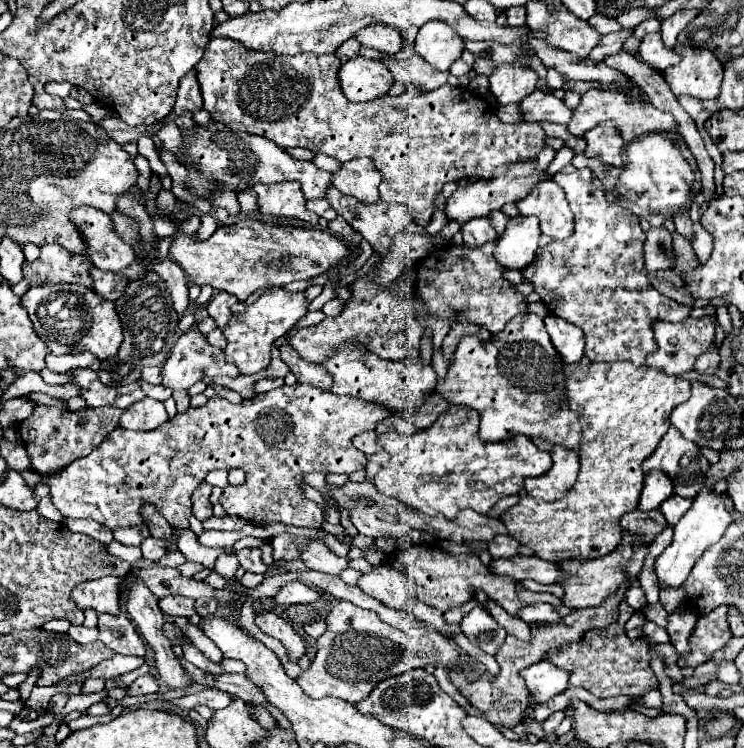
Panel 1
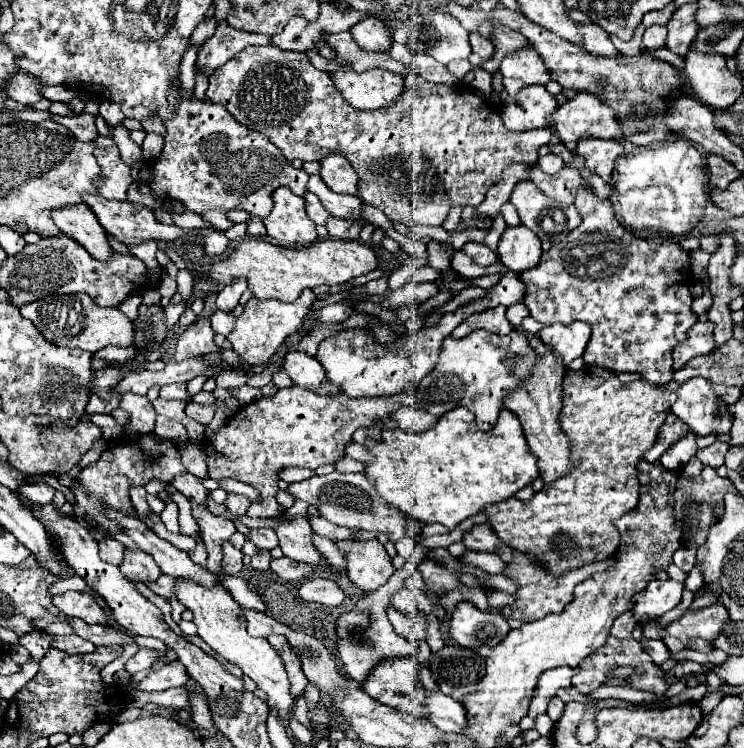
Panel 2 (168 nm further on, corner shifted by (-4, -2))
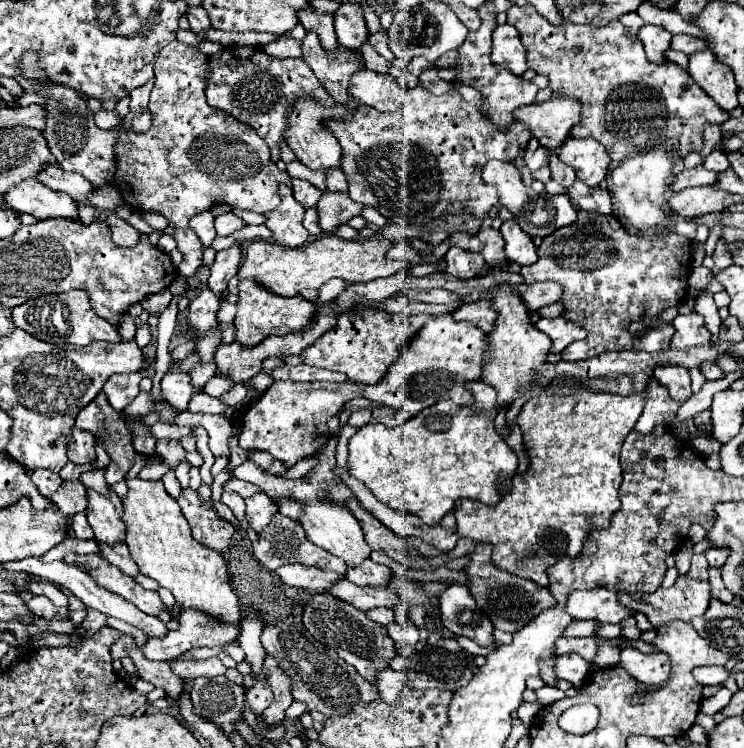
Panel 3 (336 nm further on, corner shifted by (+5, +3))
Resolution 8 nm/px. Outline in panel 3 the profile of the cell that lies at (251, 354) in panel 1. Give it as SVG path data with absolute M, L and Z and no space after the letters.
M240 279L240 299L238 299L238 313L234 319L236 325L236 341L240 341L246 347L258 345L260 341L264 341L270 335L278 335L278 327L286 327L286 333L290 331L298 331L304 325L310 323L310 319L314 317L314 313L318 311L316 303L306 301L304 297L278 297L276 293L264 289L264 285L258 285L254 279Z

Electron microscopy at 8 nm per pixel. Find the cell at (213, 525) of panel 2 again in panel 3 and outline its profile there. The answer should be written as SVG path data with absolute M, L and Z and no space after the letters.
M168 471L168 473L162 477L162 483L164 483L166 491L168 491L174 499L180 495L180 483L178 483L178 479L174 477L174 471Z

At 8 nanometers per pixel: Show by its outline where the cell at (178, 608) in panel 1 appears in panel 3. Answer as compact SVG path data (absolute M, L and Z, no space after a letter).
M100 543L100 555L106 557L108 563L114 563L118 565L124 573L128 573L130 577L138 575L138 565L134 565L134 559L130 557L128 549L124 543L116 543L116 545L106 545L106 543Z

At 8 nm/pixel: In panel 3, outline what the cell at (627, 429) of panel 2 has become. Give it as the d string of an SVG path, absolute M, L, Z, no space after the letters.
M560 383L552 387L551 391L542 393L536 397L528 399L520 409L518 417L514 419L514 423L520 427L522 431L522 439L524 439L524 447L528 451L528 469L522 473L522 475L514 475L510 479L510 489L502 489L502 499L488 507L488 505L482 505L482 503L476 503L476 501L458 501L456 507L454 507L454 515L456 515L456 527L458 527L458 535L460 537L466 537L466 539L472 539L476 543L490 543L494 547L492 551L492 563L502 569L502 571L508 571L512 575L518 575L518 577L524 577L524 579L530 579L534 583L538 583L540 587L546 587L548 585L548 573L546 569L550 565L554 565L558 559L566 557L568 555L568 547L582 547L582 543L586 541L586 535L590 531L592 525L598 525L598 527L606 527L610 523L610 517L612 513L620 507L620 499L618 499L618 487L622 483L622 467L620 467L620 449L622 449L622 443L626 439L626 435L634 429L634 423L638 421L640 413L642 413L642 405L644 405L644 397L634 393L634 395L604 395L604 393L590 393L588 389L582 389L582 387L576 387L571 385L565 387Z

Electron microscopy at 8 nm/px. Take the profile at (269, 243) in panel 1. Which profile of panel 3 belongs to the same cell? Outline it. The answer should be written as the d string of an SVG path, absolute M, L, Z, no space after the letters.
M320 235L318 239L310 241L304 247L298 249L286 249L276 243L268 241L254 241L246 249L246 259L238 271L238 279L254 279L266 289L270 289L276 295L282 297L294 297L302 289L318 289L322 283L326 283L332 277L344 279L348 283L366 283L378 277L390 277L400 271L406 271L410 267L408 261L390 261L386 259L388 249L392 247L392 241L384 237L370 237L370 239L352 239L344 241L334 235Z

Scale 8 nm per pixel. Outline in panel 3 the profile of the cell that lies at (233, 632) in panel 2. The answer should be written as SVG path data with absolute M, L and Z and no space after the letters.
M126 477L124 481L128 485L128 493L122 499L122 519L126 523L124 541L140 573L170 589L182 607L196 607L222 621L238 623L240 603L230 589L230 575L222 555L192 537L190 525L186 525L178 503L166 493L162 481L142 481L138 477Z

